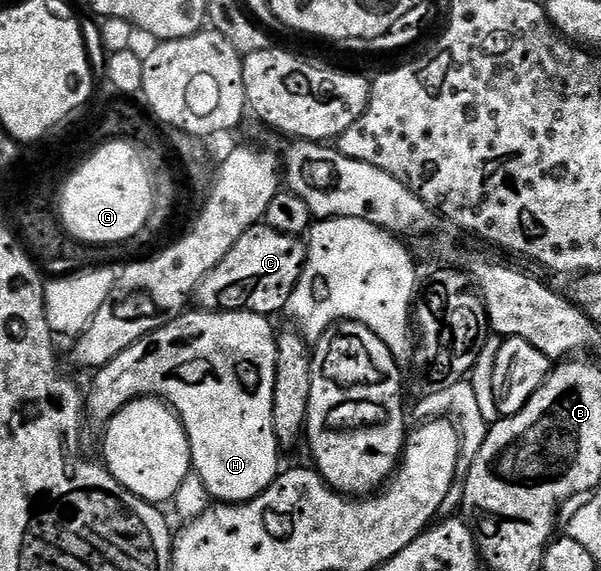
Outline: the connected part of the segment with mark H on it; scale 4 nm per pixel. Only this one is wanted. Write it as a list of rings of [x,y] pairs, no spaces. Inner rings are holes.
[[[185,311],[176,319],[171,320],[170,323],[163,324],[158,330],[151,332],[149,336],[144,336],[138,342],[134,342],[134,346],[122,350],[122,354],[118,354],[118,358],[114,358],[110,362],[106,362],[106,366],[95,369],[93,376],[96,377],[92,380],[92,389],[87,389],[86,392],[86,412],[91,419],[93,416],[100,423],[100,426],[104,426],[130,402],[140,399],[141,396],[154,396],[167,402],[184,424],[184,432],[188,436],[188,445],[192,451],[192,466],[195,475],[202,478],[209,497],[222,504],[245,504],[246,501],[258,498],[258,494],[266,491],[282,471],[282,465],[280,465],[282,449],[274,434],[274,378],[276,377],[276,338],[278,332],[277,329],[272,329],[273,321],[269,317],[259,316],[253,312],[192,311]]]

